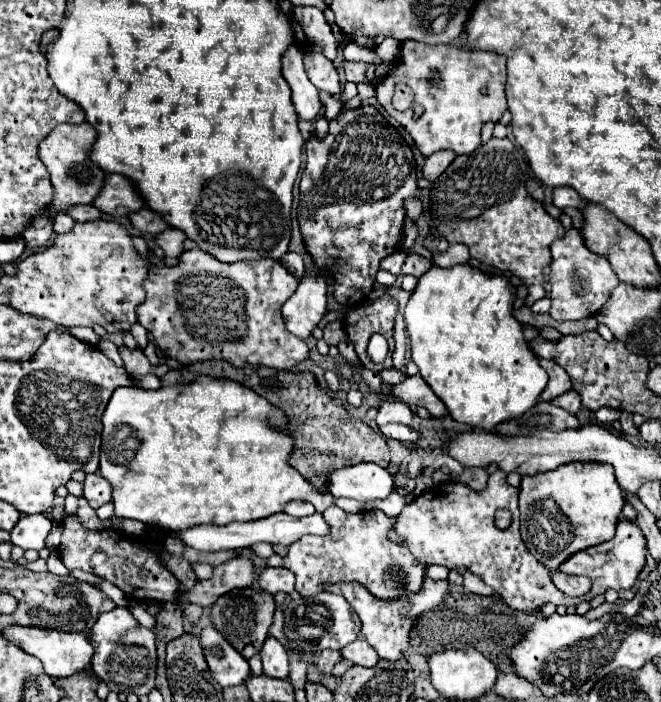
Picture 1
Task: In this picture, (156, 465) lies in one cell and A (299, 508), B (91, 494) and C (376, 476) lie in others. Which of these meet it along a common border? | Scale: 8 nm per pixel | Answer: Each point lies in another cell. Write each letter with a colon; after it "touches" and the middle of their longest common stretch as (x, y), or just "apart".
A: touches (303, 500)
B: touches (107, 484)
C: touches (332, 494)

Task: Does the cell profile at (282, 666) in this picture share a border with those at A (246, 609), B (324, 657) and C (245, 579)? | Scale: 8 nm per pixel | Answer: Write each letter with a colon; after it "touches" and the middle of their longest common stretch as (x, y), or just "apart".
A: touches (262, 644)
B: apart
C: apart

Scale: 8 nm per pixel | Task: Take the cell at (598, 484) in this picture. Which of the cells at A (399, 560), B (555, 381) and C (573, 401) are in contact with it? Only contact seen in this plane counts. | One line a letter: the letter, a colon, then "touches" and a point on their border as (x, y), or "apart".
A: apart
B: apart
C: apart

